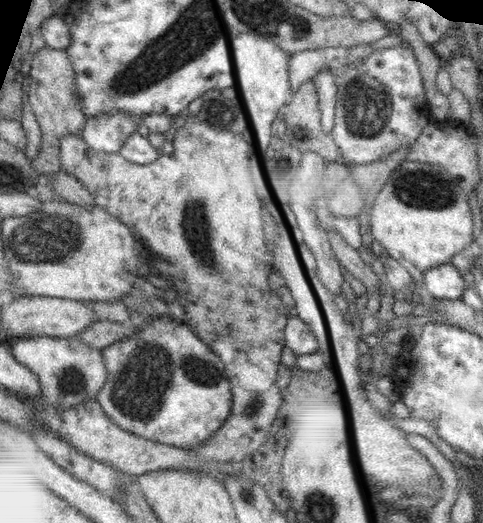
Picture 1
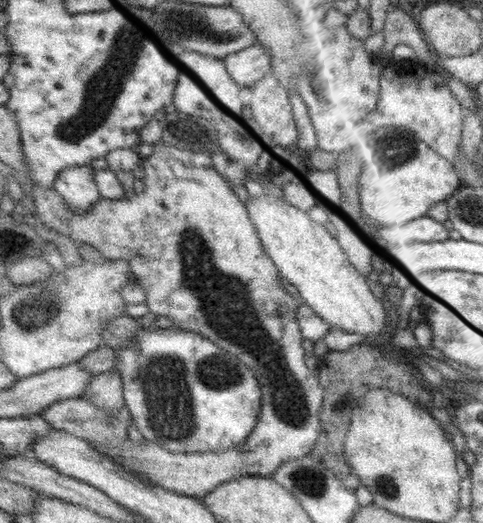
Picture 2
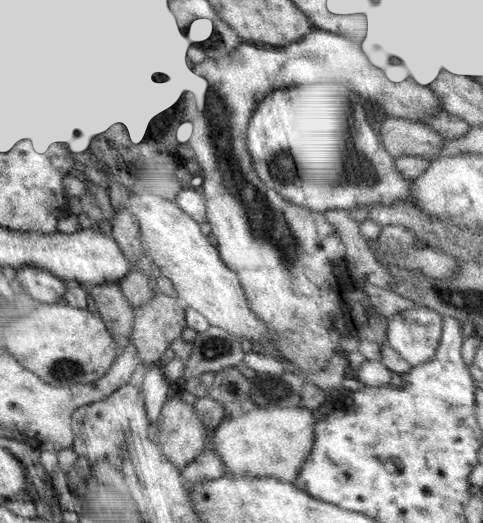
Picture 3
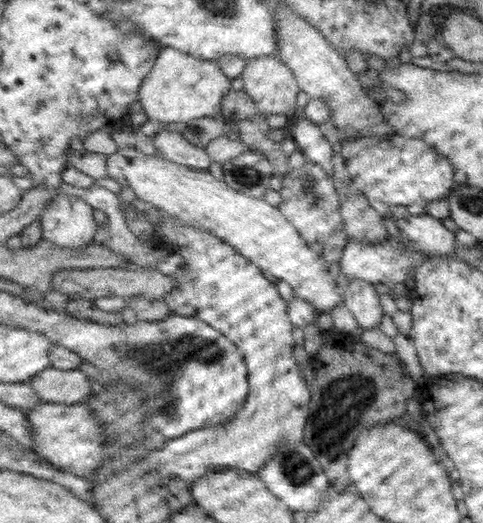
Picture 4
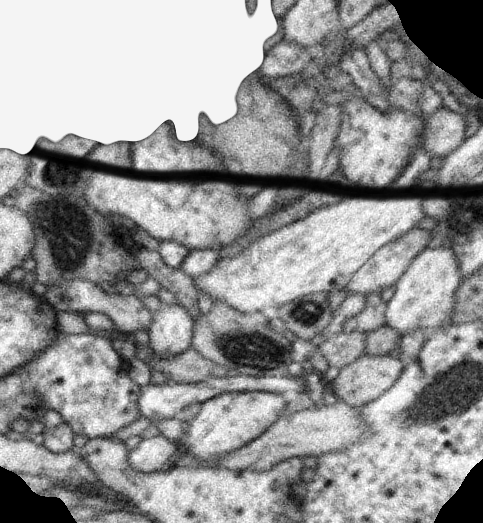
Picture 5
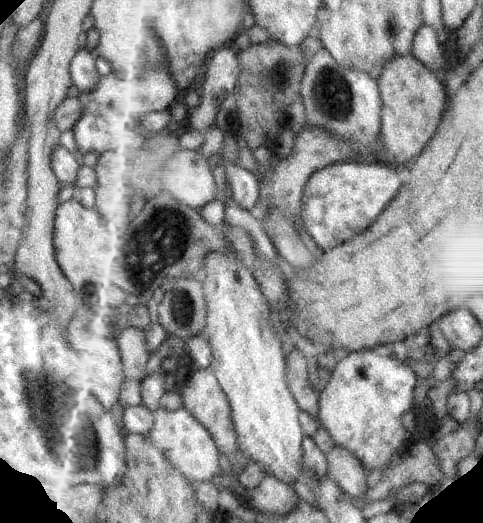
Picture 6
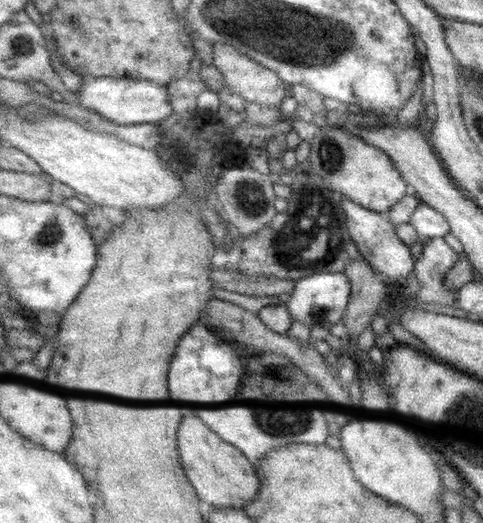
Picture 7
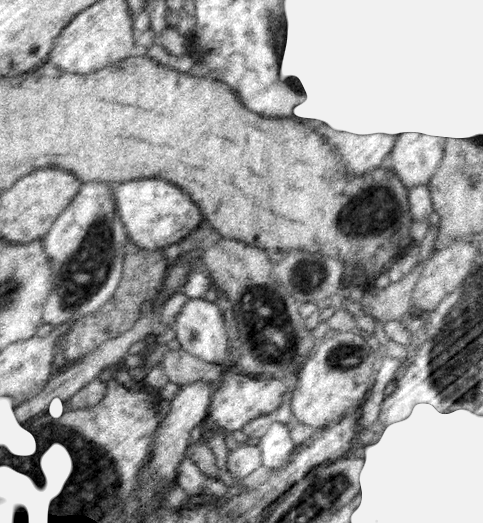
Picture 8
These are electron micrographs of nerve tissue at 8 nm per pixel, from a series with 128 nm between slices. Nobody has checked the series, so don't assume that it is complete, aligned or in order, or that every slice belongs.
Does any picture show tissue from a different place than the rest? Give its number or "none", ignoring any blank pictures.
none

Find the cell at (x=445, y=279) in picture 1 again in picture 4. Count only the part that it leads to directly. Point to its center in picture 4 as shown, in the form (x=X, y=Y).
(x=426, y=232)

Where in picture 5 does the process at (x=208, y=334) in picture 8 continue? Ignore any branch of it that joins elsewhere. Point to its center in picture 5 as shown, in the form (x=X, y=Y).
(x=169, y=332)

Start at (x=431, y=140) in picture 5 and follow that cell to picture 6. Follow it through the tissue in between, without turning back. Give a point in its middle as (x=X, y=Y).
(x=351, y=475)

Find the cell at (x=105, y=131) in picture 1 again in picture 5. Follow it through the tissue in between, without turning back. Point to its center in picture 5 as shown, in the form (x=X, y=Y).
(x=372, y=151)

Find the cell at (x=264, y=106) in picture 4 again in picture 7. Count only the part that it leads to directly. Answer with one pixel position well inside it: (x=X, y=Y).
(x=246, y=76)

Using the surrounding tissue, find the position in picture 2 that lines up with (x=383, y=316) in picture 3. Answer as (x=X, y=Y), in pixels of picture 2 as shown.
(x=106, y=224)

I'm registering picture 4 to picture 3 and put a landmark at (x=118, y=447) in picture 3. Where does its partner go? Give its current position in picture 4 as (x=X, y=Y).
(x=336, y=67)

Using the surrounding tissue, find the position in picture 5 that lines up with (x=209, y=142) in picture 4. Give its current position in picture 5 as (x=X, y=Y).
(x=360, y=301)

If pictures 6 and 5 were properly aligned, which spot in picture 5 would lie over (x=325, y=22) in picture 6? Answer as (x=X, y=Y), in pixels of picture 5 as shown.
(x=5, y=189)

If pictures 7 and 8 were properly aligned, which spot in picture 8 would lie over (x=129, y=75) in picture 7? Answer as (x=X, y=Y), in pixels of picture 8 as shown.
(x=443, y=168)

